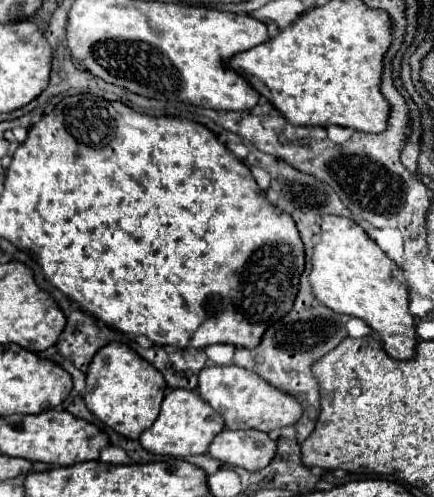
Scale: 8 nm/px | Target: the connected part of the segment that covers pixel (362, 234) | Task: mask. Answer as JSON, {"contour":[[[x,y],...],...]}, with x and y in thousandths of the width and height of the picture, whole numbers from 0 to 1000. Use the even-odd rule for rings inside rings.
{"contour":[[[756,433],[742,441],[737,485],[724,493],[714,569],[733,606],[765,626],[839,642],[871,674],[889,710],[940,726],[959,710],[963,678],[954,634],[940,622],[940,581],[903,561],[917,533],[843,473],[843,465],[802,437]]]}

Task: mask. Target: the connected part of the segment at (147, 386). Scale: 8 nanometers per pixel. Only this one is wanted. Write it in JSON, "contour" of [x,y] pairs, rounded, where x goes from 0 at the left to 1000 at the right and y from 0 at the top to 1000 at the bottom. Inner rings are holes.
{"contour":[[[249,690],[217,714],[198,755],[194,807],[230,847],[249,851],[249,859],[300,883],[318,883],[327,867],[350,859],[369,831],[382,767],[373,751],[313,706],[286,690]]]}

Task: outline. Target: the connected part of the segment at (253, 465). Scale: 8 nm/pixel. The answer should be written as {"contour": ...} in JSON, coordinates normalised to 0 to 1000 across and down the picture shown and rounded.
{"contour":[[[516,863],[502,879],[493,879],[484,895],[484,915],[512,932],[558,940],[571,948],[608,944],[636,911],[636,887],[618,879],[618,871],[567,863],[535,867]]]}

